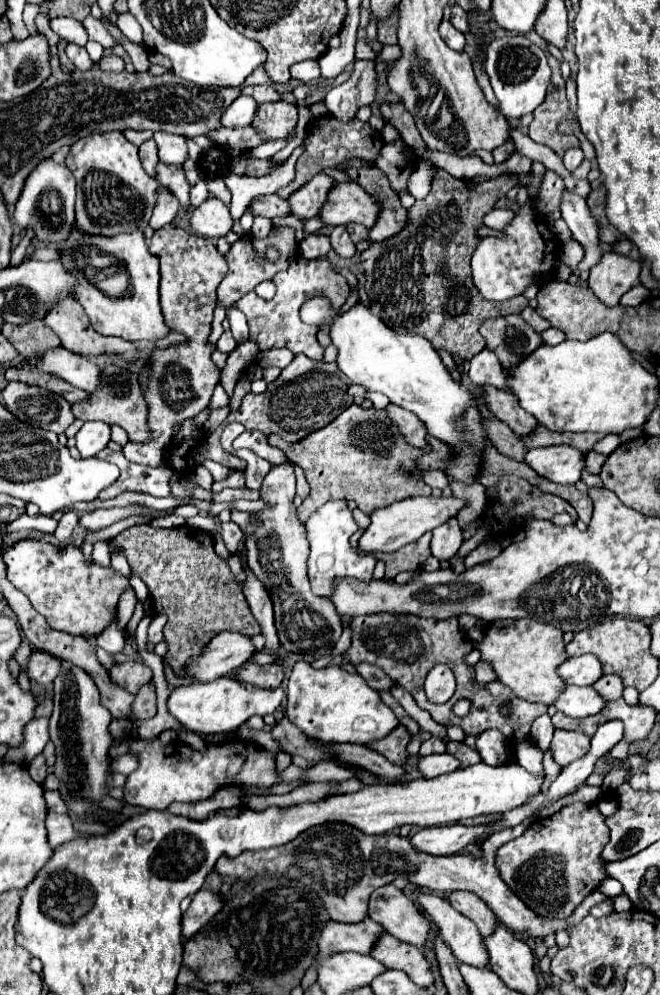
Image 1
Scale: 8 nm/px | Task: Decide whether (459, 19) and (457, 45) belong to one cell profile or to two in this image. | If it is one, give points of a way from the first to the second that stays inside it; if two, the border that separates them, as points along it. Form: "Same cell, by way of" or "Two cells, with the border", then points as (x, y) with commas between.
Two cells, with the border (450, 20), (450, 23), (452, 23), (452, 25), (454, 25), (454, 27), (458, 29), (458, 31), (462, 31), (462, 33), (467, 34)

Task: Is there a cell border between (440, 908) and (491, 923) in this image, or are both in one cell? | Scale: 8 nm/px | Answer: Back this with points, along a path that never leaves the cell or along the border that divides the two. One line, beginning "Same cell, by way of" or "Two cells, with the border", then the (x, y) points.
Two cells, with the border (447, 897), (450, 905), (458, 913), (462, 913), (462, 915), (469, 917), (476, 923), (480, 933), (485, 938)

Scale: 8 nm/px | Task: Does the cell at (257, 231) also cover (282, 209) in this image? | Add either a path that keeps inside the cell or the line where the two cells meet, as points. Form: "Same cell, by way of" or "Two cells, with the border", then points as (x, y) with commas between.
Two cells, with the border (255, 216), (269, 217), (271, 220), (273, 220)

